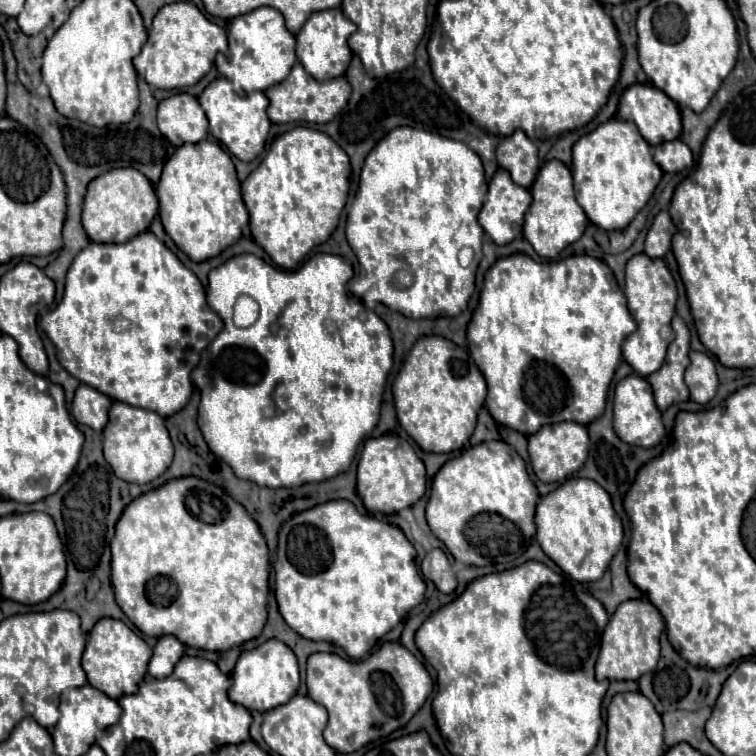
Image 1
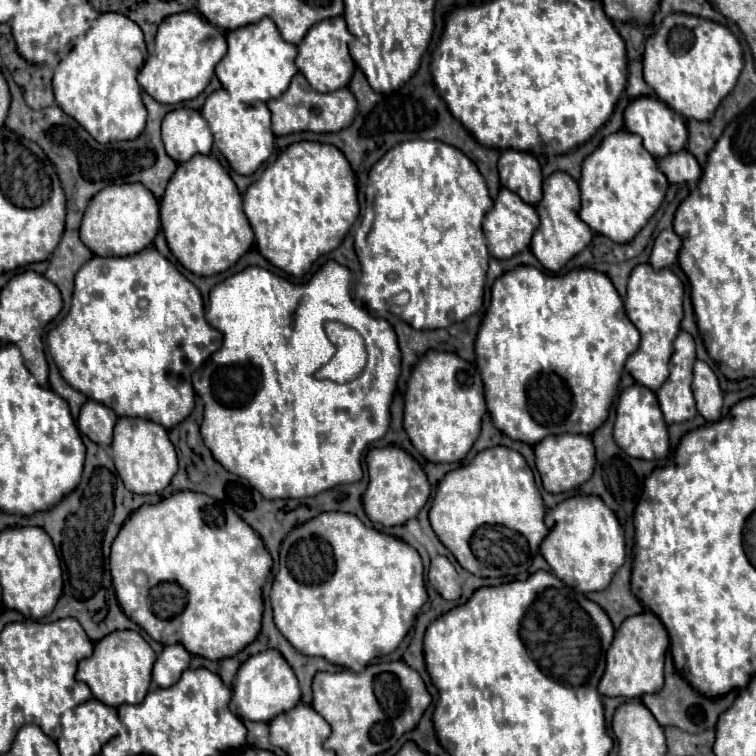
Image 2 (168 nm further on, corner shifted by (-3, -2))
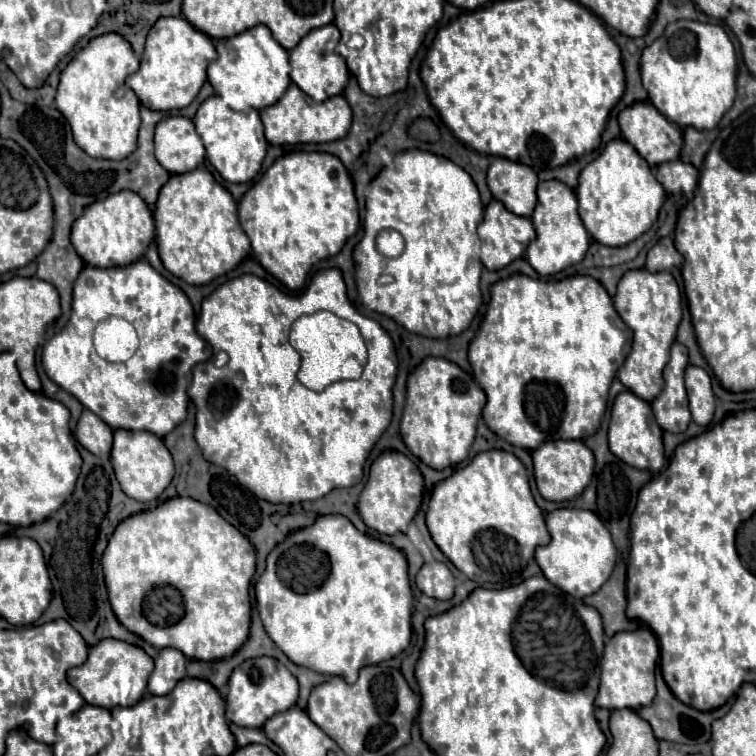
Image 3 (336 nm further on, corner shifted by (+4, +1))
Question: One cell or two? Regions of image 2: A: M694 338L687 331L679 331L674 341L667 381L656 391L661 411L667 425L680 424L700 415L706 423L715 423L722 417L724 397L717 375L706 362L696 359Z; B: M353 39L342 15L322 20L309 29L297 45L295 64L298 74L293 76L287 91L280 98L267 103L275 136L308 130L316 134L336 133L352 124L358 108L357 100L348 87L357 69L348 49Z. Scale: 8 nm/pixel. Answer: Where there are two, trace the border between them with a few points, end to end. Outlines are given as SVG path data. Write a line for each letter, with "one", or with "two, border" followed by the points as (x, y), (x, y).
A: two, border (696, 359), (691, 371), (691, 391), (698, 414)
B: two, border (298, 73), (316, 91), (326, 92), (340, 87), (347, 87)

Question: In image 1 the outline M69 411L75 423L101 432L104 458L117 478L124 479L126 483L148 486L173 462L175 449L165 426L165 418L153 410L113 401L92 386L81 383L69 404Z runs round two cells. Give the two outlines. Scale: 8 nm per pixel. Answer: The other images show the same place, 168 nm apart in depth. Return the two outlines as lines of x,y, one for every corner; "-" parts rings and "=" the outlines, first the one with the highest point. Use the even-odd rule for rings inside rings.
81,383
75,391
72,403
69,404
69,411
75,423
101,432
107,425
112,401
106,394
=
112,401
108,422
101,431
103,455
117,478
126,483
148,486
161,476
173,462
175,449
165,418
153,410
130,406
126,402

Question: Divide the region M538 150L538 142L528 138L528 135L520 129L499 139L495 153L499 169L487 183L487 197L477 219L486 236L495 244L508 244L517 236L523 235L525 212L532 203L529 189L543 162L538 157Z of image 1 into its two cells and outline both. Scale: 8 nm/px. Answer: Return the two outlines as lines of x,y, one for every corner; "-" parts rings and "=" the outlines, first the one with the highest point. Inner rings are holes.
515,130
499,139
496,161
499,169
508,170
513,182
530,189
543,162
538,157
538,150
538,142
528,138
523,130
=
498,169
487,183
487,197
482,209
478,213
478,223
485,230
486,236
495,244
508,244
517,236
523,235
524,216
532,203
529,188
519,186
512,181
508,170

